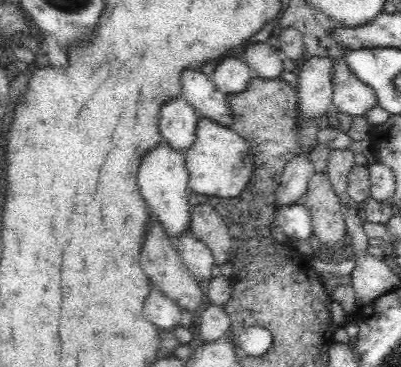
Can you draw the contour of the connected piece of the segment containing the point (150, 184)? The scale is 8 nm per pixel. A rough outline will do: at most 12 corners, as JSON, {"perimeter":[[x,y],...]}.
{"perimeter":[[162,140],[143,156],[140,193],[172,240],[193,208],[184,155]]}

